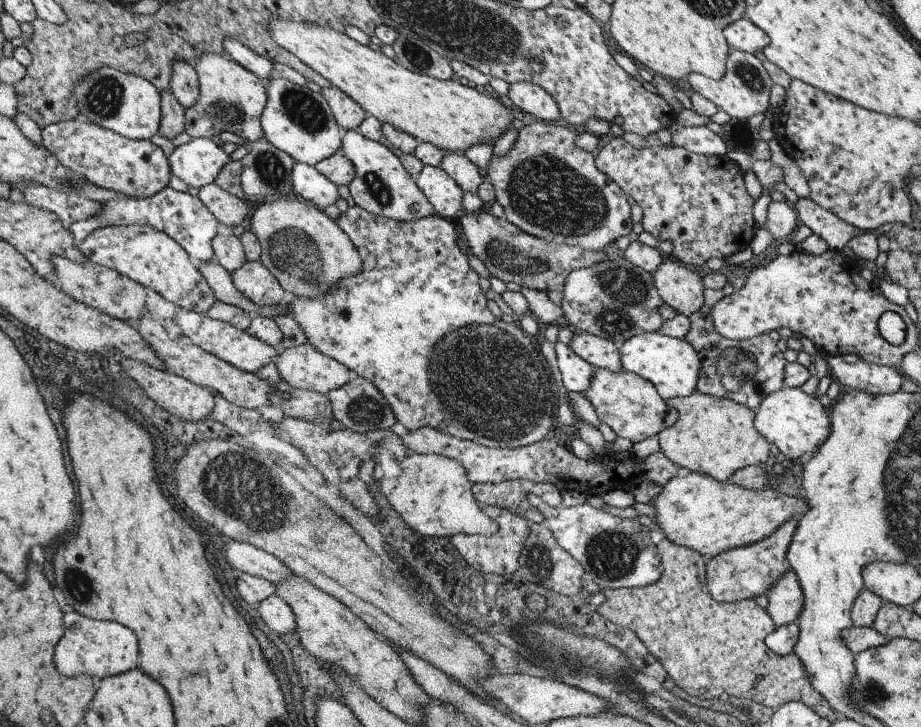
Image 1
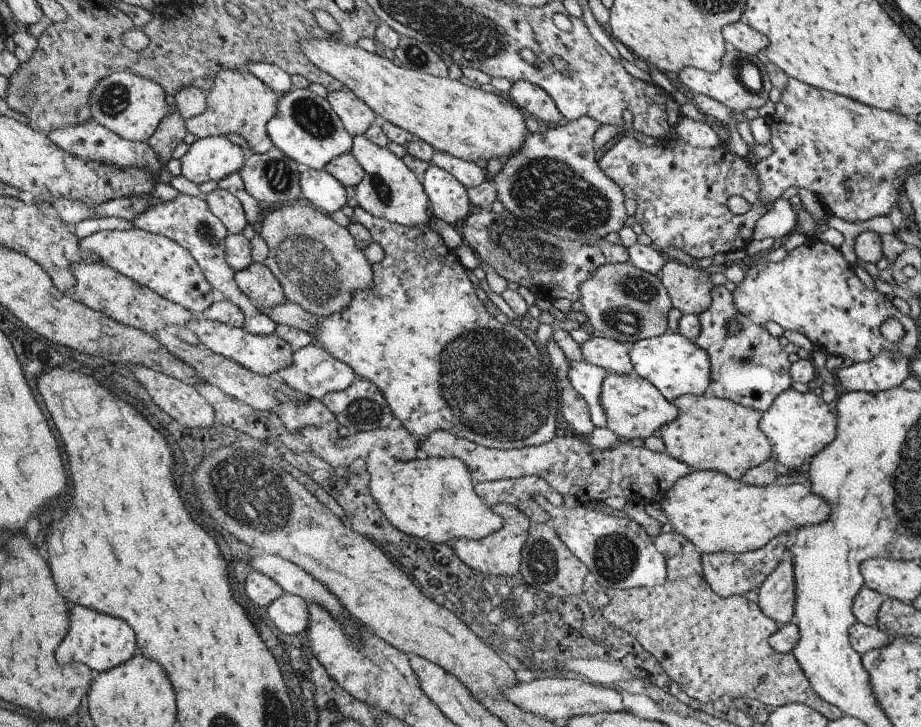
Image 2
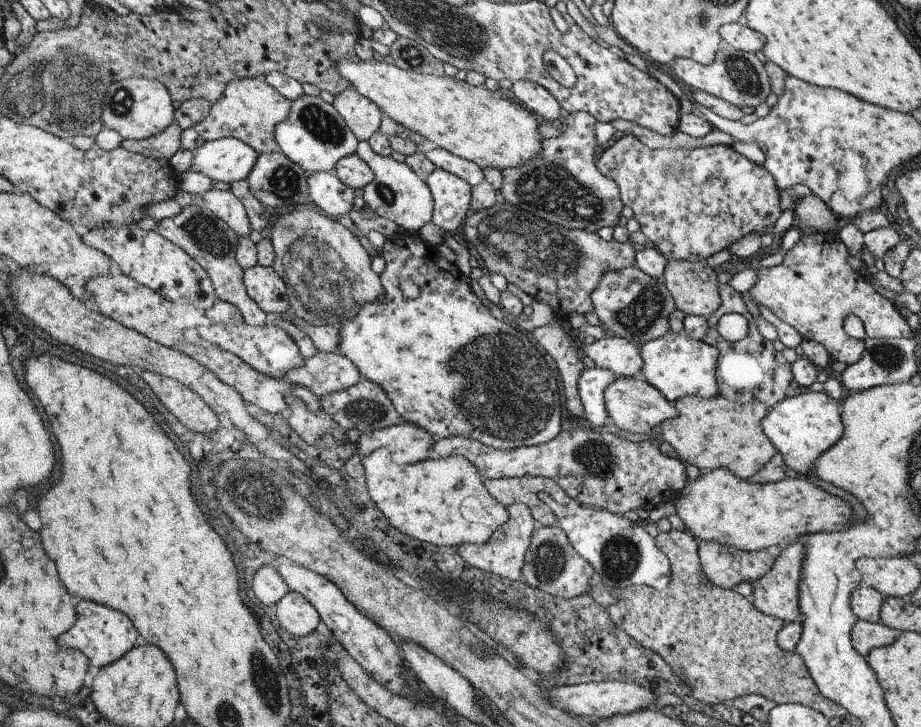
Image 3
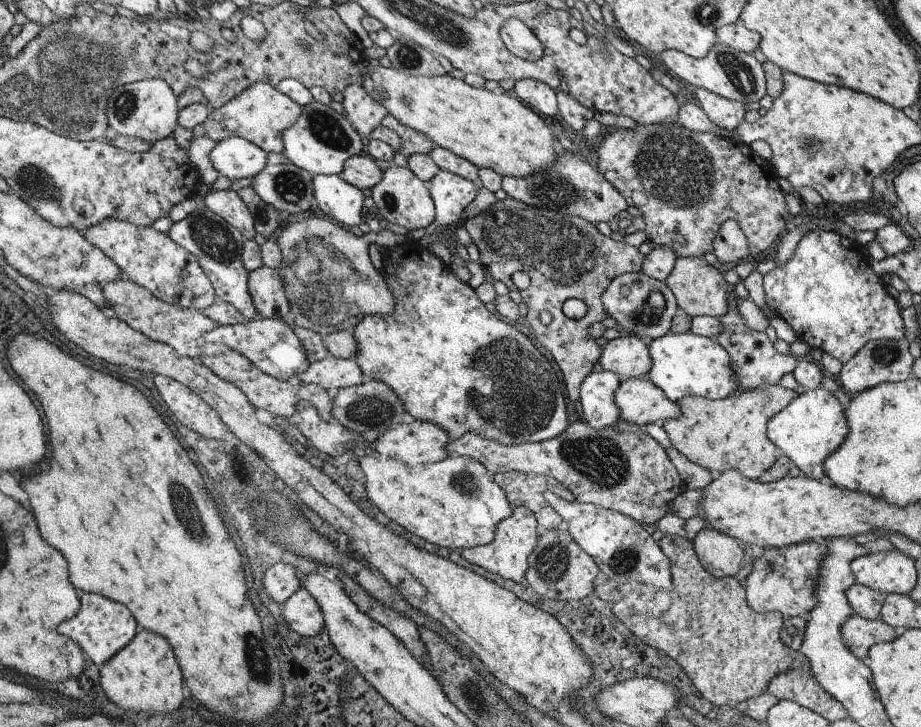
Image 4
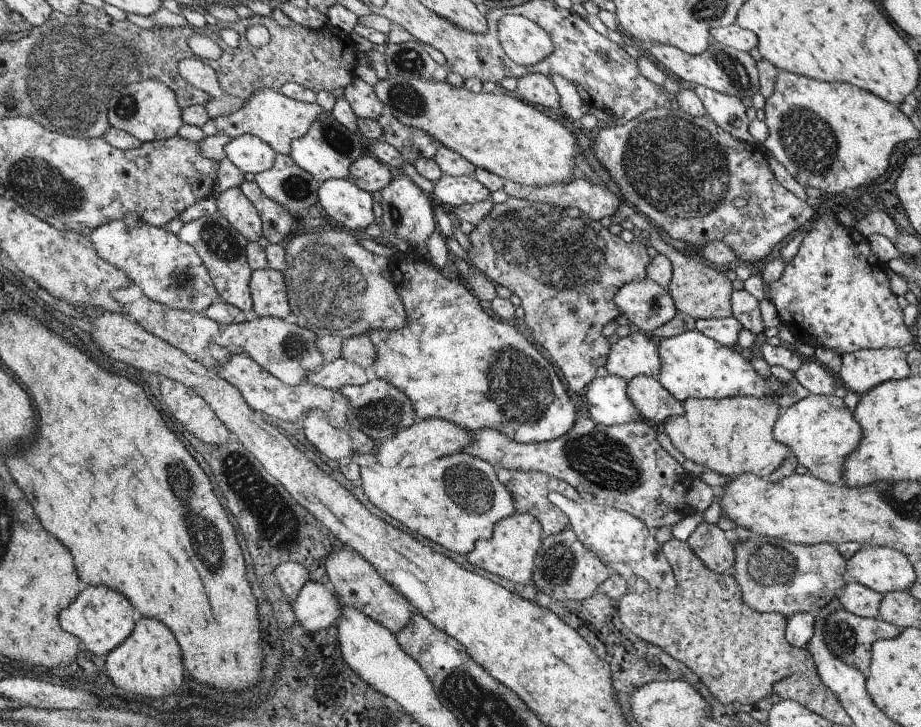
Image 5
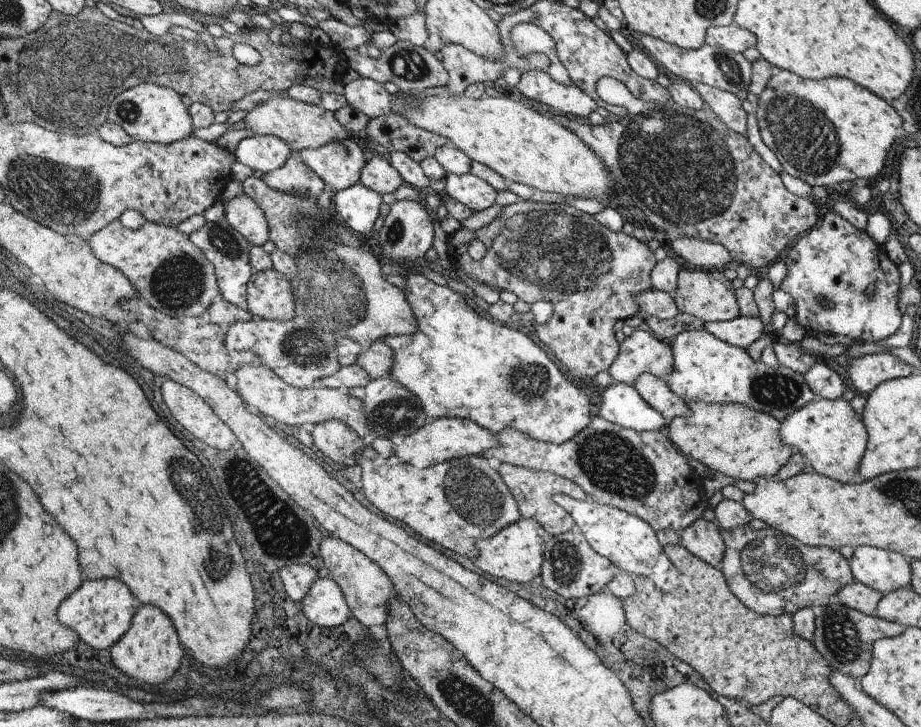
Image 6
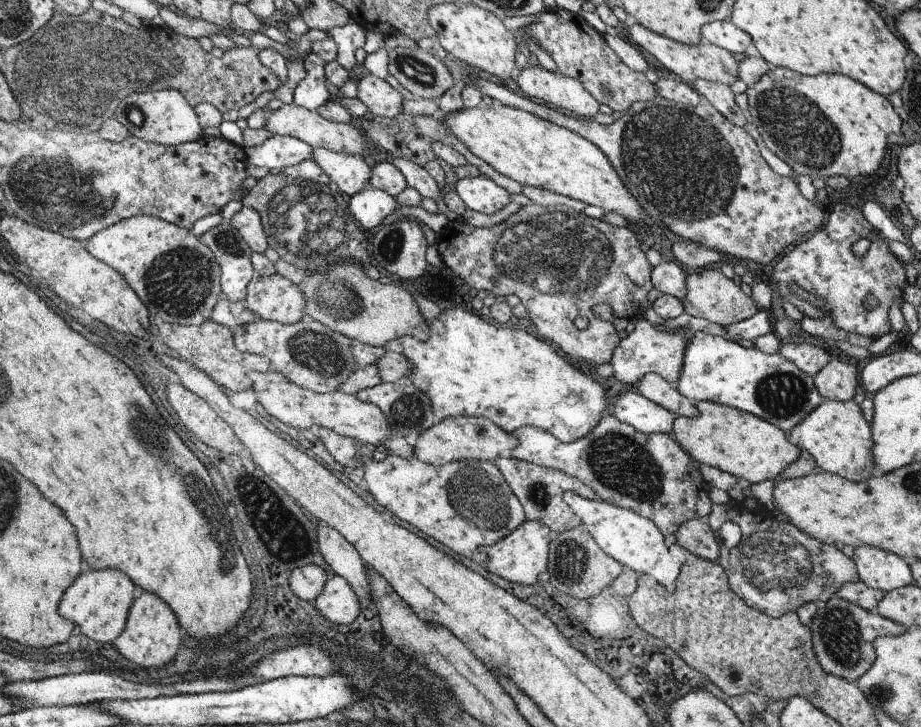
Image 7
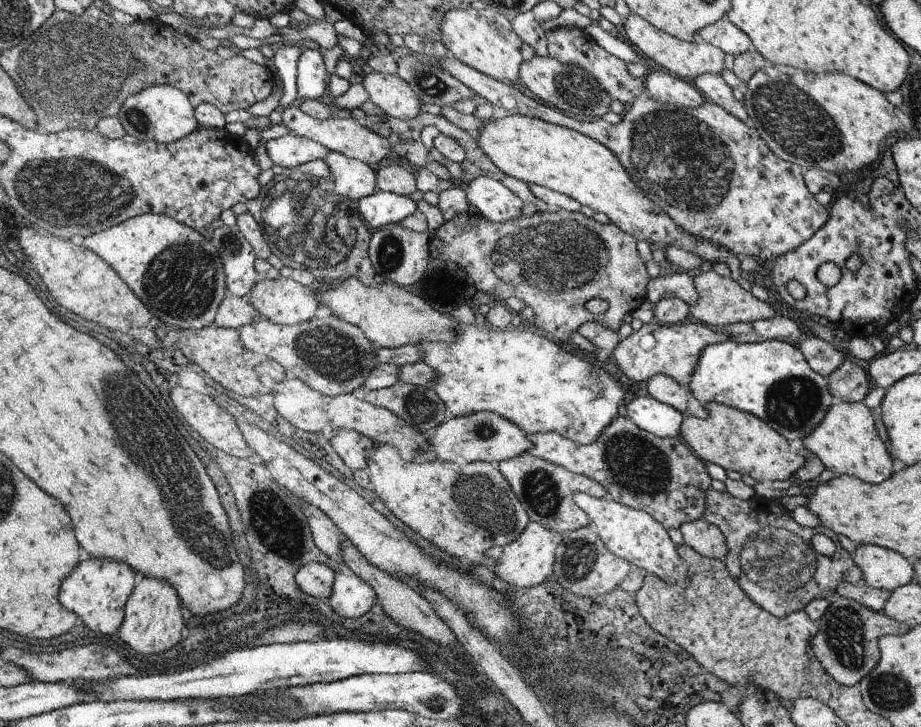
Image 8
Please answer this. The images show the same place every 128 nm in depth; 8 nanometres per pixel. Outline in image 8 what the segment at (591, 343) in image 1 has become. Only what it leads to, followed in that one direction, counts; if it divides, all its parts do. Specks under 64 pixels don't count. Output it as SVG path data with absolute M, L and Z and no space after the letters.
M693 319L673 325L652 322L643 324L639 331L620 342L610 358L614 358L616 368L618 366L634 382L648 382L653 376L666 375L682 386L689 386L703 349L714 343L729 341L729 337L726 332Z

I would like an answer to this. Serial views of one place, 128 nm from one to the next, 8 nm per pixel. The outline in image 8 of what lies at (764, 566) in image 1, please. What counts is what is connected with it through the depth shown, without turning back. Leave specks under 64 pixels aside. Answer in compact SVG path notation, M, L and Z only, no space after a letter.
M703 518L684 523L680 528L685 544L711 559L722 559L728 552L727 540L722 531Z

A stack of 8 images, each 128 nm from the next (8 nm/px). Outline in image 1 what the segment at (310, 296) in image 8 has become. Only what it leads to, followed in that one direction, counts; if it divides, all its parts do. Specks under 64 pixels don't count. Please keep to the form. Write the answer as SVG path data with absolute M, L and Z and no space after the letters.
M246 261L231 273L231 279L234 286L258 306L278 305L284 300L286 292L281 283L261 261Z

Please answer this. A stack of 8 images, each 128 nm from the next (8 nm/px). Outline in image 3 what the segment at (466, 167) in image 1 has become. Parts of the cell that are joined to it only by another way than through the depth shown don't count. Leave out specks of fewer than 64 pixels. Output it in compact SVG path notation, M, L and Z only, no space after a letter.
M436 148L426 152L426 158L431 160L436 168L444 169L465 180L471 187L485 180L483 169L475 162L460 158L443 148Z

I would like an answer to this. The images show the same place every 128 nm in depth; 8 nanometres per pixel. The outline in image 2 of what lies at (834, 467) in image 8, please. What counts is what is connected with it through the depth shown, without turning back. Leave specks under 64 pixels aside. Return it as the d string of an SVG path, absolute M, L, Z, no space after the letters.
M788 389L779 394L763 413L759 427L774 446L777 462L794 472L800 470L803 464L808 464L810 458L836 438L837 414L833 405L826 403L818 391L802 393Z

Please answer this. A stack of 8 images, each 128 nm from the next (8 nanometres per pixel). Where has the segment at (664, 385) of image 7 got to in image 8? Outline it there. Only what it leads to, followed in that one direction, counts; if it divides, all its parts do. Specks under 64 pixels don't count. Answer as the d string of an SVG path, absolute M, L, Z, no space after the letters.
M656 375L647 382L650 396L679 410L685 417L704 419L708 416L707 410L692 393L689 386L678 384L672 377Z

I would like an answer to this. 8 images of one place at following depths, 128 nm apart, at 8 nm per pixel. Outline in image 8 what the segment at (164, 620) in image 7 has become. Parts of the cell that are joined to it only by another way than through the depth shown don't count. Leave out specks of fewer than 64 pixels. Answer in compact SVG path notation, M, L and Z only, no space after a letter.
M143 578L125 606L124 624L119 630L119 637L138 653L153 654L172 648L183 638L184 616L180 608L181 598L175 586L170 586L166 580Z

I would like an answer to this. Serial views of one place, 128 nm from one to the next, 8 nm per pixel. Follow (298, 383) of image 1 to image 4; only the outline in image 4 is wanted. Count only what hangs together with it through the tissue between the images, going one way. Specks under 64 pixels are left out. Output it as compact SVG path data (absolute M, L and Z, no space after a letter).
M335 354L313 362L298 378L305 383L315 382L331 393L365 382L365 374L354 359L339 359Z

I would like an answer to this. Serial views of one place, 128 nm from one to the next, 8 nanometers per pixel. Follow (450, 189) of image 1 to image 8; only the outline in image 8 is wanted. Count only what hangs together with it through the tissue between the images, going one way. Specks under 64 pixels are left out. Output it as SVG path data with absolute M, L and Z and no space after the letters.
M490 177L475 178L464 186L469 204L478 208L479 214L495 223L521 217L524 201L507 189L500 181Z

